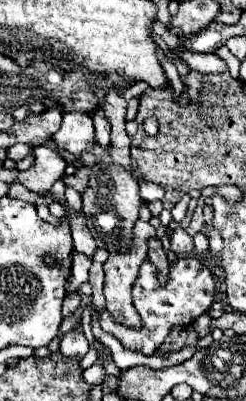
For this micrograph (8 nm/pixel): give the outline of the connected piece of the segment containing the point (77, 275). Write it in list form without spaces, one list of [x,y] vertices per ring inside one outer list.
[[[76,254],[72,256],[72,280],[70,280],[70,288],[72,292],[78,292],[80,284],[88,282],[88,270],[90,270],[92,260],[86,258],[84,254]]]

